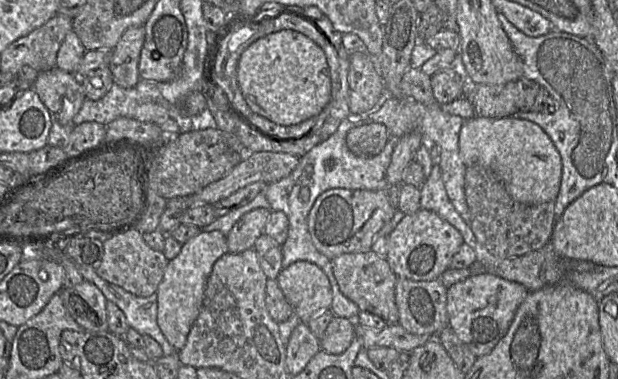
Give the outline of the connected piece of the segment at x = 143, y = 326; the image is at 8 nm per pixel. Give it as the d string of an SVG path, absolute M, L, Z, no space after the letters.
M79 266L84 280L95 284L108 301L115 303L125 314L129 326L141 335L149 335L160 345L163 356L178 353L167 341L157 323L157 294L138 297L120 286L101 278L95 269Z

